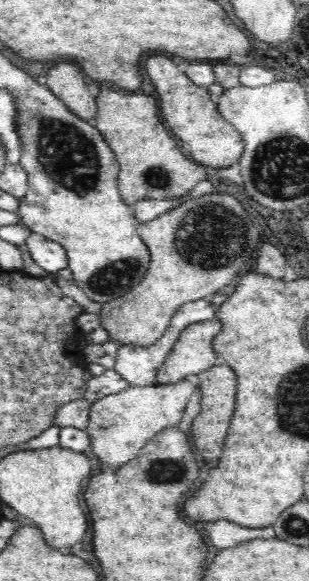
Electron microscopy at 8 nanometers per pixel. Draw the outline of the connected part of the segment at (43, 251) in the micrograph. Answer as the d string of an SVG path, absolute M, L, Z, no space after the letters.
M29 232L22 249L27 250L31 259L43 270L57 274L68 267L66 251L62 245L47 239L44 235Z

